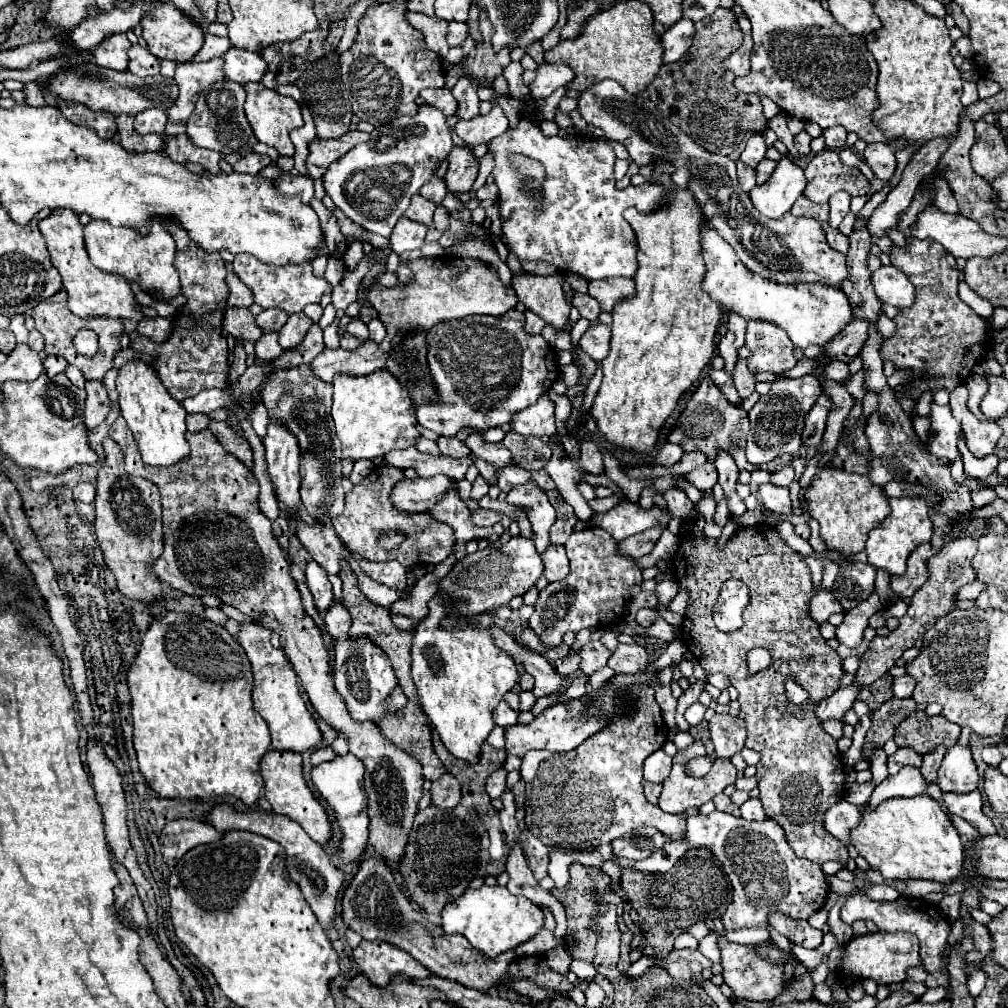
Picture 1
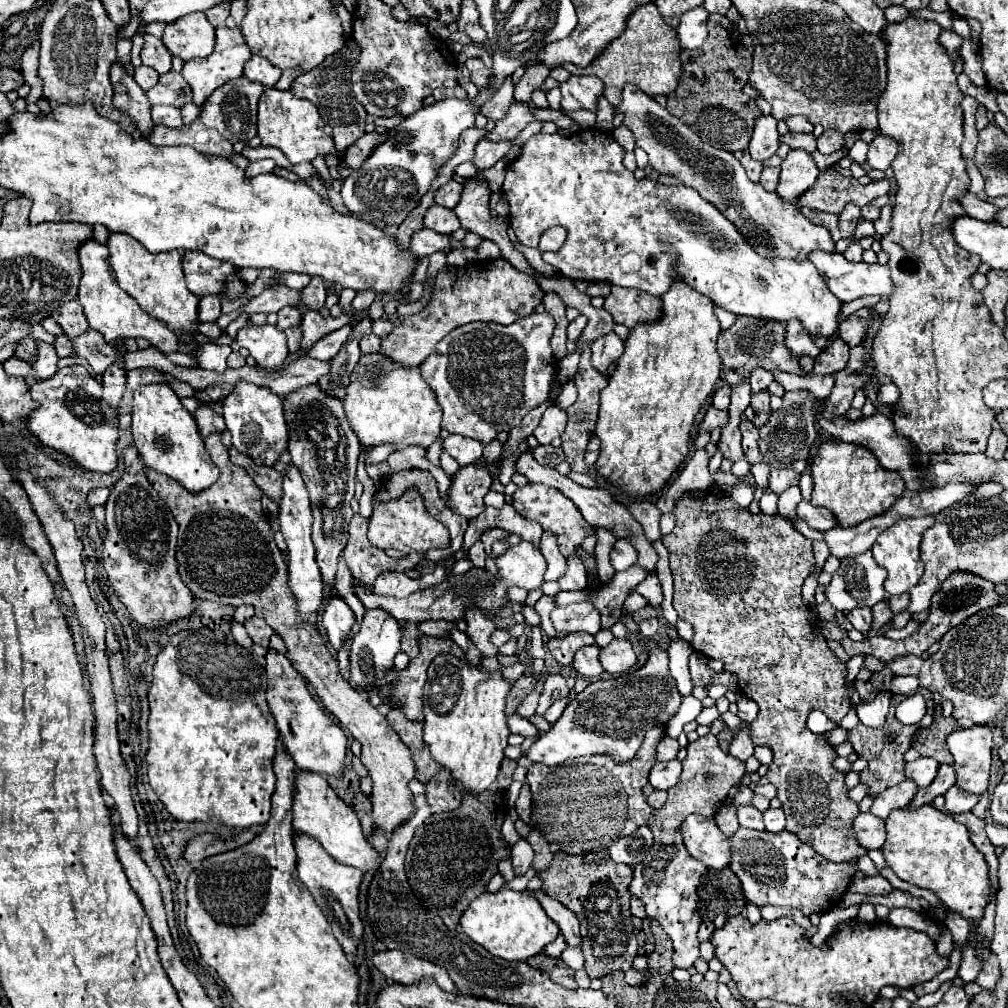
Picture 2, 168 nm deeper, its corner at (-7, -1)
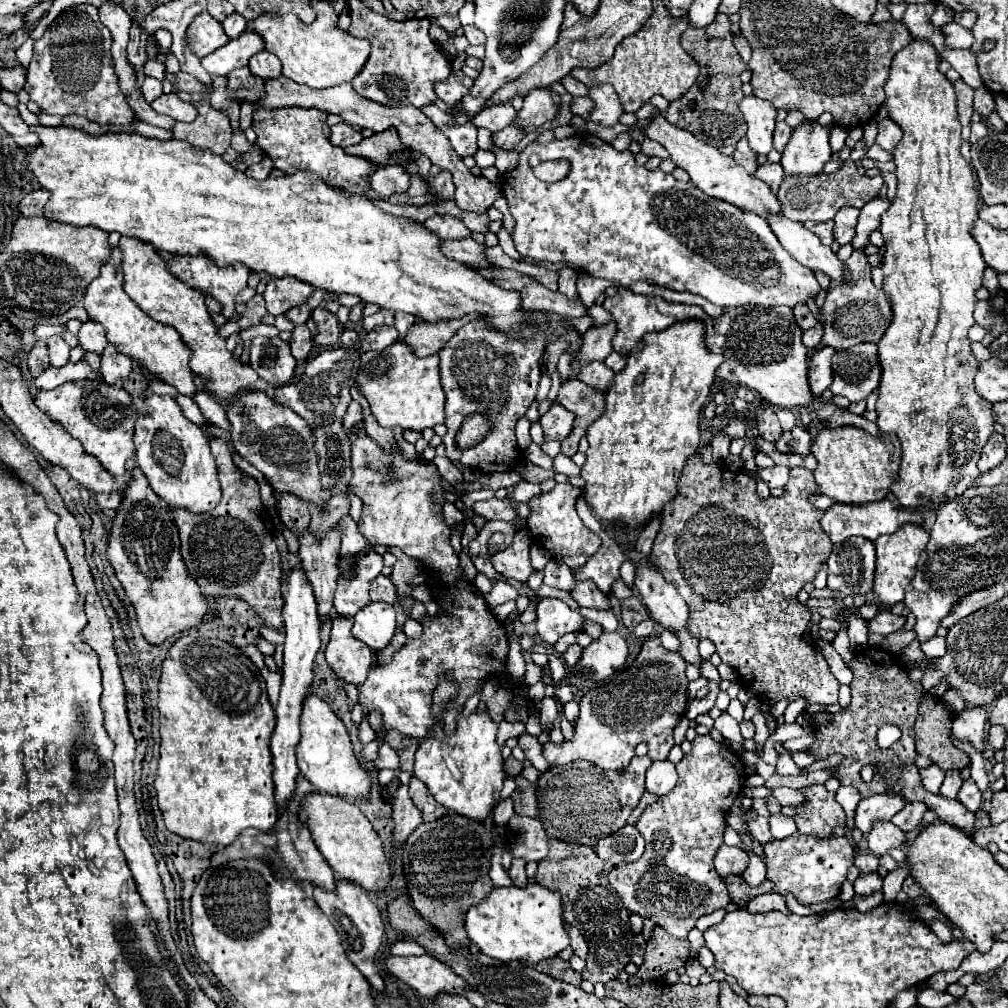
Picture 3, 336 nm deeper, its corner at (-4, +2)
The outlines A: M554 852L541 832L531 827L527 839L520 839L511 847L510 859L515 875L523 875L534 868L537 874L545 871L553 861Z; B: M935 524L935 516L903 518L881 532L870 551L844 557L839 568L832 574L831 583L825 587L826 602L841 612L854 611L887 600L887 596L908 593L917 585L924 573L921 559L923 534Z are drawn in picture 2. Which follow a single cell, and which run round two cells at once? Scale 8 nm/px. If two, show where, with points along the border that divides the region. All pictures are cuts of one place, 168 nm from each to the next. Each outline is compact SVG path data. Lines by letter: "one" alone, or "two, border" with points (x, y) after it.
A: two, border (526, 840), (534, 853), (531, 861), (532, 867)
B: two, border (870, 549), (874, 560), (885, 570), (883, 588), (887, 595)

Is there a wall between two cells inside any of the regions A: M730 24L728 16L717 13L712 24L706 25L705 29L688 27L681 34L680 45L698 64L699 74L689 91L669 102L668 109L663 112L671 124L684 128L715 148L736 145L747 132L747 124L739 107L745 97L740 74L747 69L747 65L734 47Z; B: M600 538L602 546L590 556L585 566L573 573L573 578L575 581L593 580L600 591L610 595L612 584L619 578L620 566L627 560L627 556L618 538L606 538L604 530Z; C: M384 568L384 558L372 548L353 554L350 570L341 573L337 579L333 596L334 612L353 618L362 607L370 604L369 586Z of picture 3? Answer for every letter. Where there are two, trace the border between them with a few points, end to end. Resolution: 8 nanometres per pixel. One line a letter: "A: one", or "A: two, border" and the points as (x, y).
A: one
B: one
C: one

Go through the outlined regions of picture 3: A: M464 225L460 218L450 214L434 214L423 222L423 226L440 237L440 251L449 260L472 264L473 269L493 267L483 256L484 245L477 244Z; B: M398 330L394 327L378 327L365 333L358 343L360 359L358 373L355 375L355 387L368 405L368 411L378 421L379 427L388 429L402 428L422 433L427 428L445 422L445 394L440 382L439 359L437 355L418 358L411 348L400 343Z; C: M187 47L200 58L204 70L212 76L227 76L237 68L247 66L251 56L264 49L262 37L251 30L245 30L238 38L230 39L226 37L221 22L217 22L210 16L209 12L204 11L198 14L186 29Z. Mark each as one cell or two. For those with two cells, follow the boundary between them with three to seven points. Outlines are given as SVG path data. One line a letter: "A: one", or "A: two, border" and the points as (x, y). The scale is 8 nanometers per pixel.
A: two, border (470, 237), (455, 239), (441, 240)
B: two, border (399, 341), (380, 350), (368, 350), (361, 353)
C: two, border (230, 40), (215, 49), (201, 59)

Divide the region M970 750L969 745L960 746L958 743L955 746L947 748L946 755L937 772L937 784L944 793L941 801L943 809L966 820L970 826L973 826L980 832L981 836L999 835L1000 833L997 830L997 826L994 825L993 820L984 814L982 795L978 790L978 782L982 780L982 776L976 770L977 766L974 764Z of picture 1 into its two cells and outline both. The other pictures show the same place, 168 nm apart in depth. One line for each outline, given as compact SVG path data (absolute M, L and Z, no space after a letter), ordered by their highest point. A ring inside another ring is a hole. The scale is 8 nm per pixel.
M969 745L947 748L937 772L937 784L943 793L966 794L978 789L981 774L976 770Z
M978 789L966 794L944 793L941 802L945 811L966 820L981 836L1000 834L993 820L984 814L982 795Z

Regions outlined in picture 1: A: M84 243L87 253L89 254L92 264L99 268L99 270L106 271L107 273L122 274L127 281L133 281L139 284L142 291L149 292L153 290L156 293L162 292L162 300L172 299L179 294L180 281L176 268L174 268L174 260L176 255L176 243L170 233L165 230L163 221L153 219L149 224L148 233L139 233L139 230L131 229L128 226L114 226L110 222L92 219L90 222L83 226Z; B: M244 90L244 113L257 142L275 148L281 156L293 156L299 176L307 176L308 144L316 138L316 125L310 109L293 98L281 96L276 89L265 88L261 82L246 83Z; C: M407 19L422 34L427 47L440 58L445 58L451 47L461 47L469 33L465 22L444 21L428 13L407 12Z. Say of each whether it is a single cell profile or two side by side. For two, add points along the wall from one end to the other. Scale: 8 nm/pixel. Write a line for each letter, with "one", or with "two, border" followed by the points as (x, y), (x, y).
A: one
B: two, border (302, 104), (300, 113), (303, 123), (288, 133), (294, 149), (293, 155)
C: two, border (447, 21), (445, 39), (450, 47)

